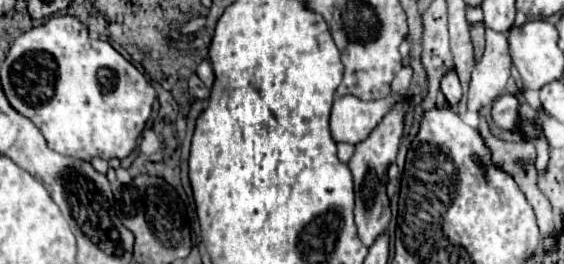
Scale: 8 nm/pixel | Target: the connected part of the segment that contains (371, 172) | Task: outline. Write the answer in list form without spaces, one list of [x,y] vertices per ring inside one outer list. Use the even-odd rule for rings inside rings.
[[[404,102],[396,104],[382,122],[374,128],[374,132],[360,144],[356,144],[356,152],[348,162],[348,168],[354,178],[354,190],[356,190],[356,206],[354,206],[354,218],[358,226],[358,236],[366,246],[372,246],[372,242],[388,230],[390,222],[390,202],[386,196],[386,184],[388,184],[388,166],[396,160],[400,138],[404,132]]]

